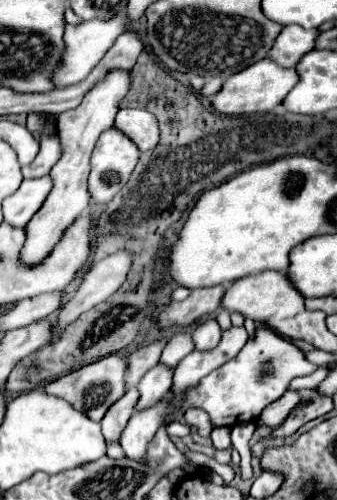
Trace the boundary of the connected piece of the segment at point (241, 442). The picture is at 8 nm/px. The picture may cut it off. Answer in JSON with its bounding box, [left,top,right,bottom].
[232,423,256,479]

